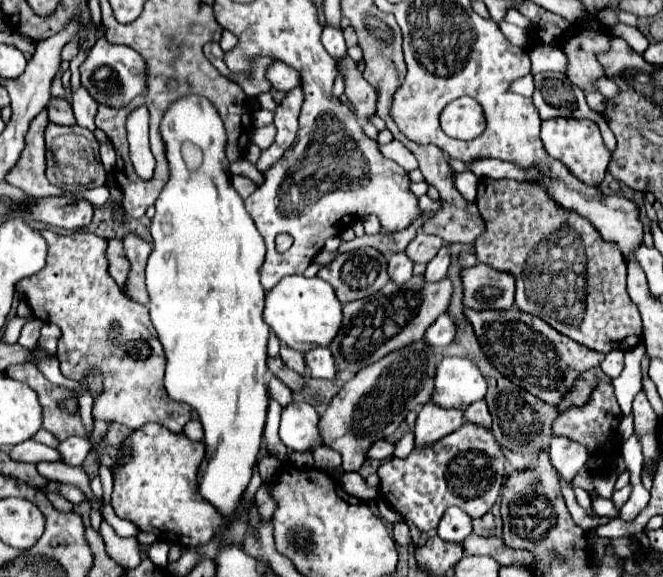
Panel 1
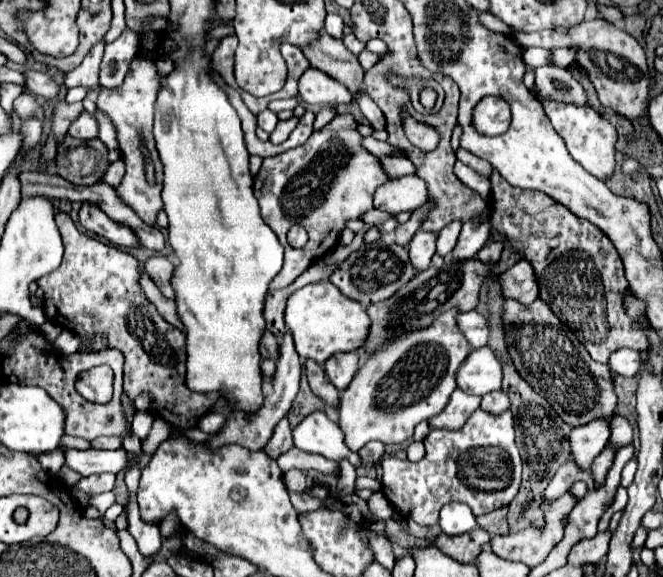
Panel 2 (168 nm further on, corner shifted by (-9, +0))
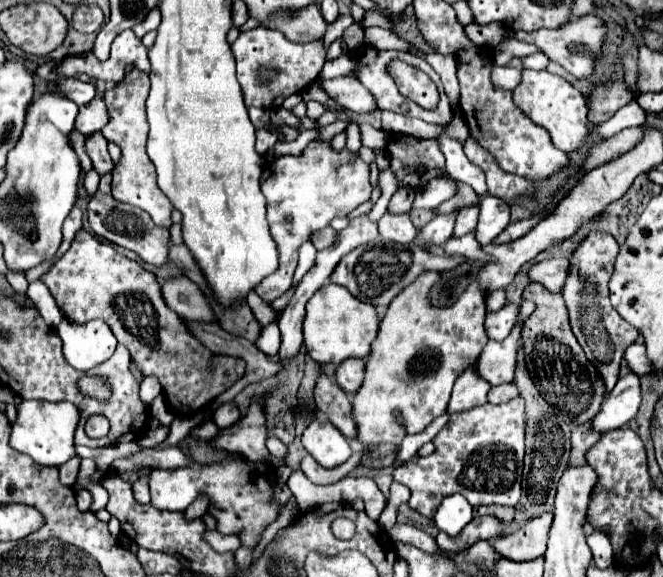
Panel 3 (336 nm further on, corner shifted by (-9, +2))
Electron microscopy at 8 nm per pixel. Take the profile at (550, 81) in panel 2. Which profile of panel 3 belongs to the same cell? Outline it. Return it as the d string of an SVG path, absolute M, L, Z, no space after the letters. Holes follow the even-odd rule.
M533 53L533 55L529 55L529 57L521 59L521 61L523 61L523 65L525 65L527 69L535 69L535 71L543 71L543 69L547 69L547 65L551 63L549 57L545 57L543 53Z

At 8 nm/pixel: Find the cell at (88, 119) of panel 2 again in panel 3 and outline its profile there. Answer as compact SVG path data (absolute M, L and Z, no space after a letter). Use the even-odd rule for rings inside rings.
M93 133L85 139L85 151L93 161L93 167L97 169L99 175L109 173L113 169L113 161L107 153L107 139L101 133Z

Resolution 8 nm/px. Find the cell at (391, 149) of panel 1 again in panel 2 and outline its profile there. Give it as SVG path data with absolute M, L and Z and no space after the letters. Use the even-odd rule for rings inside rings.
M363 137L361 145L363 145L369 153L373 153L373 155L377 155L377 157L381 157L381 155L397 155L397 151L393 151L393 147L389 147L387 143L381 143L381 141L373 139L373 137Z

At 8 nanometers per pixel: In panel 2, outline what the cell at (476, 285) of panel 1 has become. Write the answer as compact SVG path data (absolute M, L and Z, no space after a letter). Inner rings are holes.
M527 259L515 263L499 277L503 299L517 299L519 303L533 303L539 297L539 283Z

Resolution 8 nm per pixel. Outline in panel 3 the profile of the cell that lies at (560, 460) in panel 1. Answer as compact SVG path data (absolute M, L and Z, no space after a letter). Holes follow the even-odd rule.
M629 373L621 377L617 385L611 389L611 393L601 405L601 411L593 417L591 429L597 433L607 433L627 425L635 417L639 403L639 377L635 373Z

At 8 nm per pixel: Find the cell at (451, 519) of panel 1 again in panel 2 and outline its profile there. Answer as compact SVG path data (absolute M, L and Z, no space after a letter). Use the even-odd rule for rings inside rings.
M453 501L441 509L439 525L445 535L461 535L477 527L475 515L469 511L469 505L461 501Z

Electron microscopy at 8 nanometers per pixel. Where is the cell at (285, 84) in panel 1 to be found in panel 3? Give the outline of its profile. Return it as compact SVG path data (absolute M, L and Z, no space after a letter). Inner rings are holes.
M337 77L337 79L317 79L319 87L333 99L337 101L343 109L365 113L377 109L377 103L373 95L353 77Z

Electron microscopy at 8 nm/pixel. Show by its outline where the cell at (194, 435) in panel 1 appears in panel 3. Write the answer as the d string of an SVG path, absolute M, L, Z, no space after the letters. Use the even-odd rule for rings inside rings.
M225 403L225 405L221 405L221 407L213 413L213 423L215 423L219 429L223 429L223 427L233 425L233 421L237 421L239 417L241 417L241 413L239 413L237 405L235 405L235 403Z

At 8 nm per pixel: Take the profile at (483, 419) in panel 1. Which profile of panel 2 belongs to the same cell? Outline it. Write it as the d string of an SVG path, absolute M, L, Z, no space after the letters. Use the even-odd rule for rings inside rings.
M501 389L493 391L493 393L487 393L481 401L481 409L489 411L489 413L501 413L501 411L509 409L509 405L511 405L511 401L509 401L507 393L501 391Z

